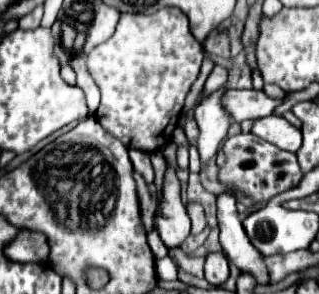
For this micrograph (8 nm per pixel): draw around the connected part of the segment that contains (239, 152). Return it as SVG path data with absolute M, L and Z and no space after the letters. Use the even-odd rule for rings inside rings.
M239 133L227 137L221 151L225 153L225 165L219 167L219 181L225 185L225 193L235 197L235 191L241 195L249 195L255 203L263 203L273 199L275 195L289 191L299 185L303 173L299 169L297 157L289 151L281 151L279 147L257 139L253 133Z

